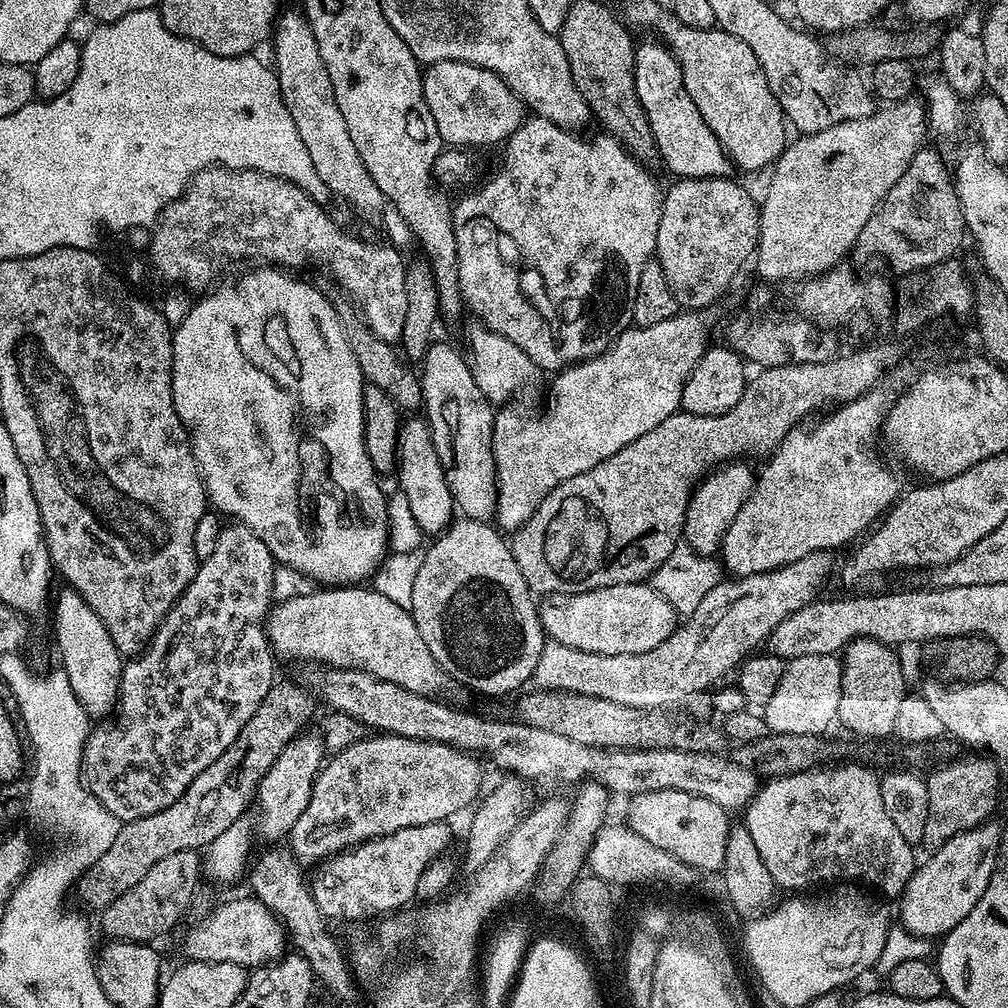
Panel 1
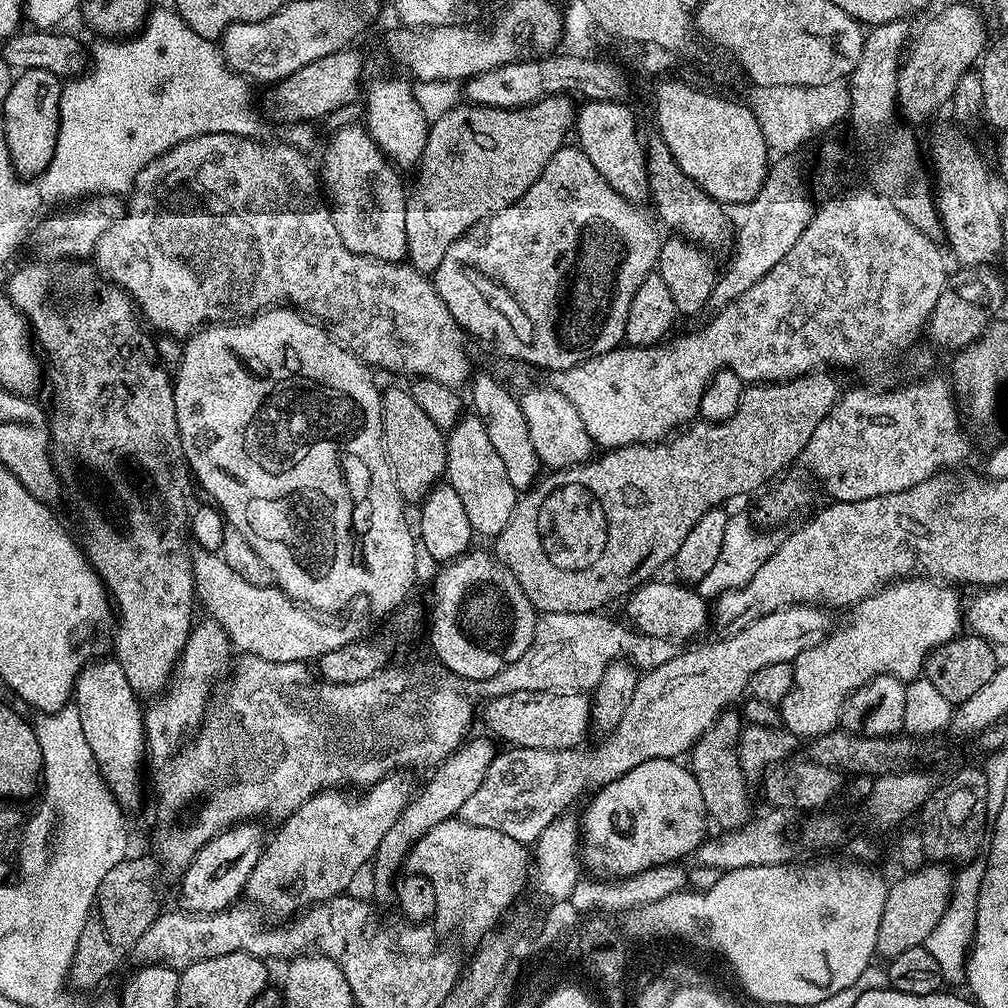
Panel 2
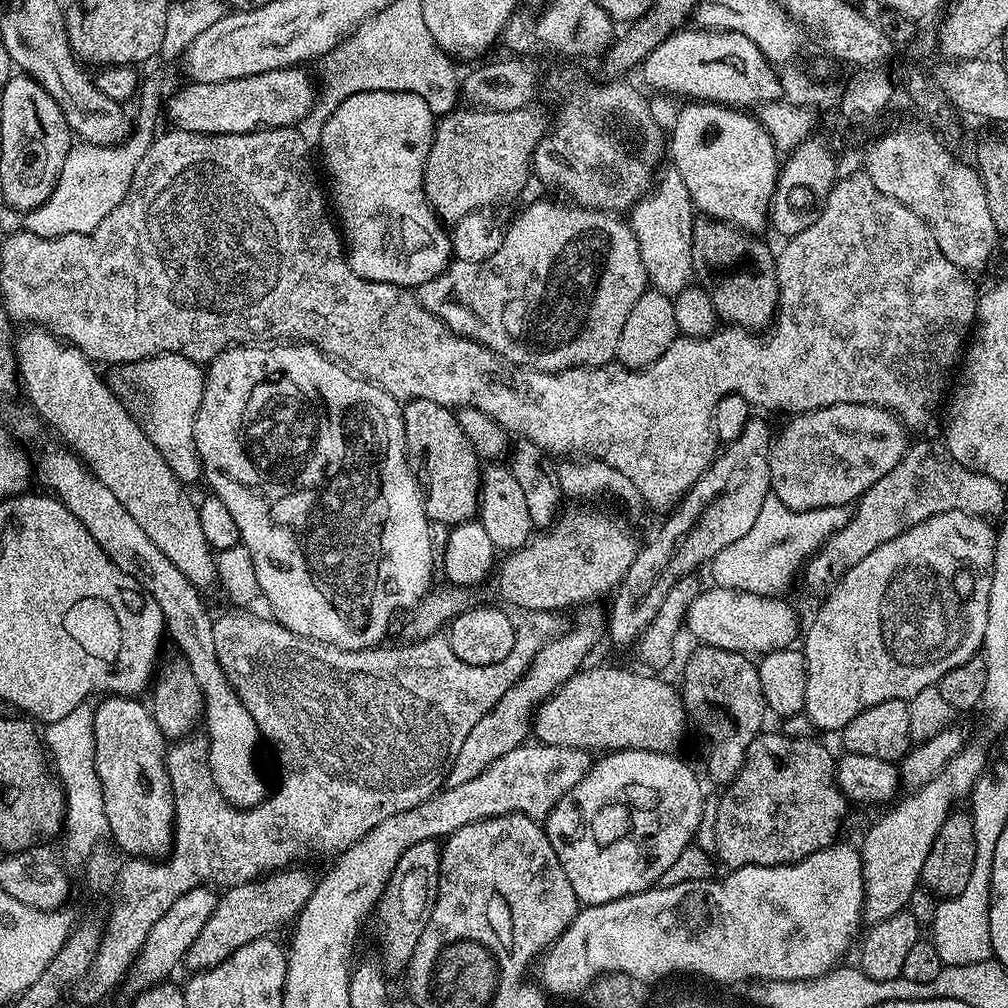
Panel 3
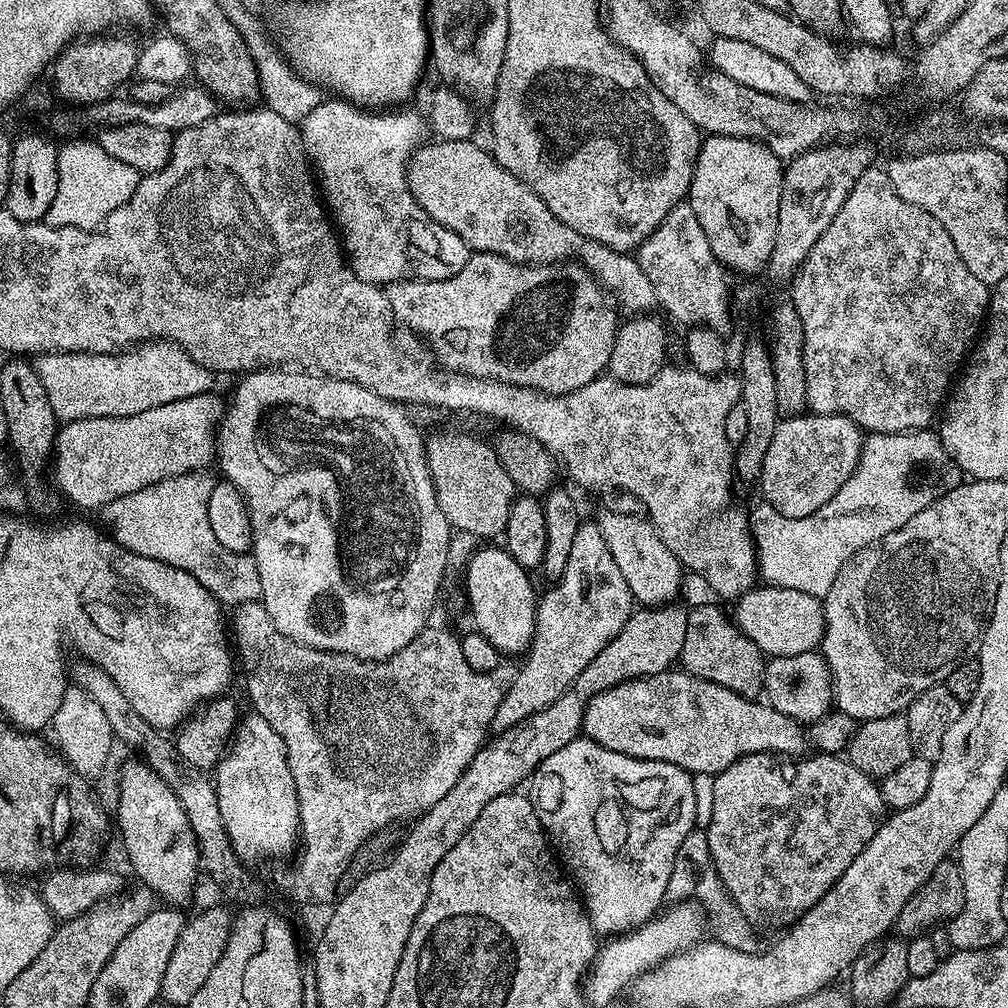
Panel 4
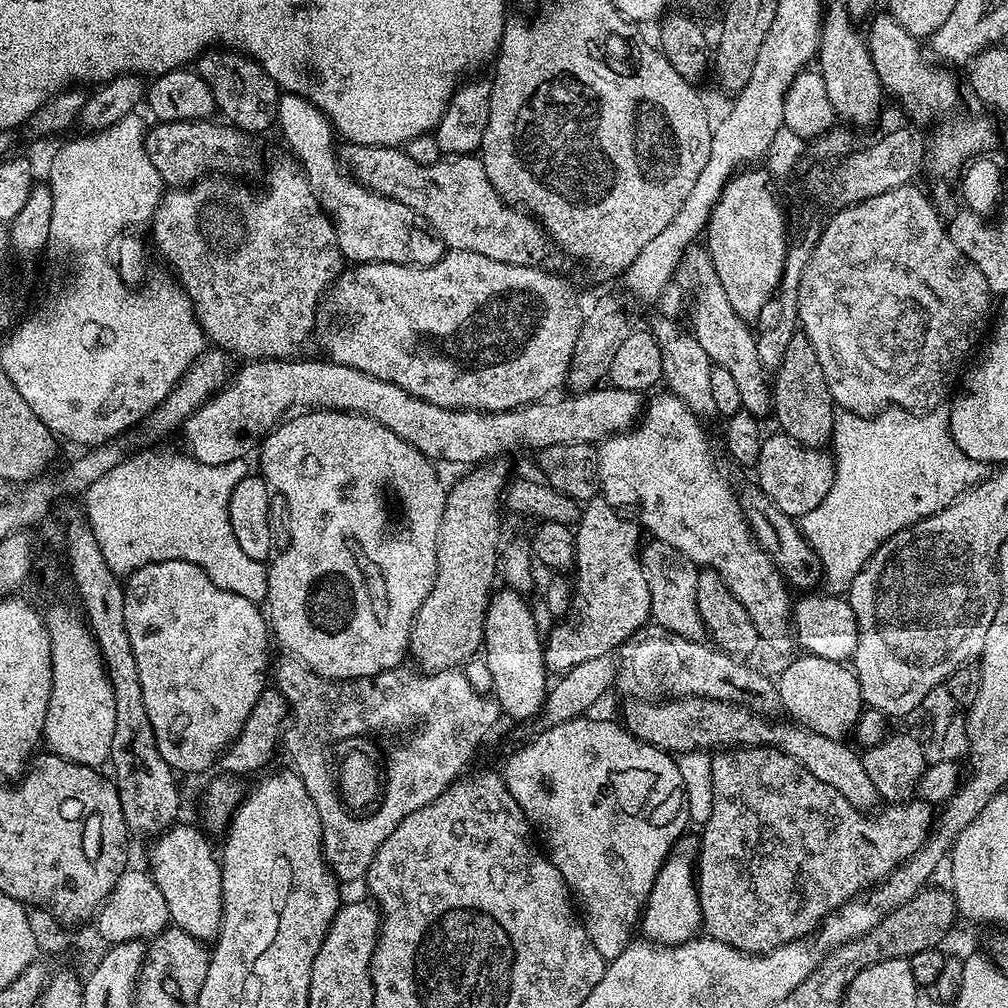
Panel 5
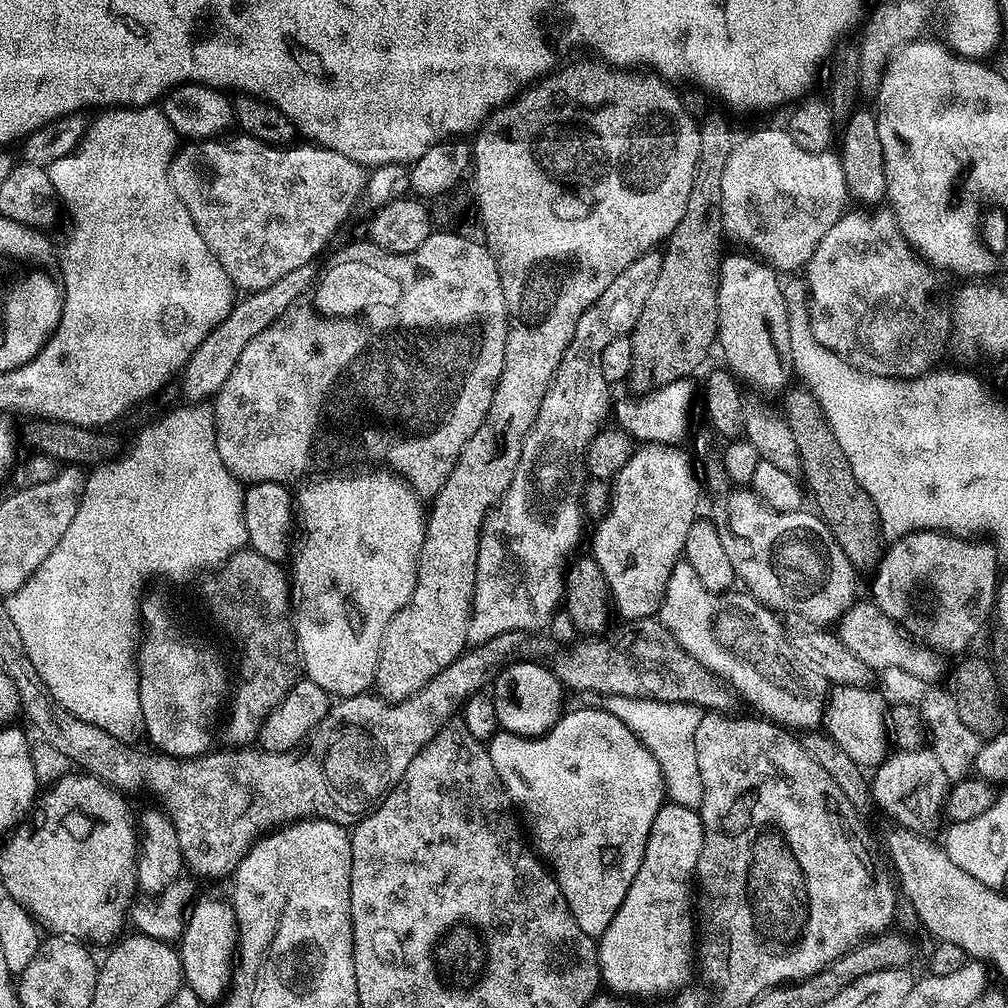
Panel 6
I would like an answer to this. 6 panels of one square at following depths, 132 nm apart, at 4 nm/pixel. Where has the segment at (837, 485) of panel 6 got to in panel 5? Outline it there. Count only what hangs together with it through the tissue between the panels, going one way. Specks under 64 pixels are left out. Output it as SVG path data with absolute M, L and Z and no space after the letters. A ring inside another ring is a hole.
M797 334L790 338L786 354L782 354L780 367L775 369L770 384L772 393L772 412L780 423L779 431L805 448L829 447L832 438L832 418L834 405L826 378L822 374L822 362L814 354L814 346L807 336Z

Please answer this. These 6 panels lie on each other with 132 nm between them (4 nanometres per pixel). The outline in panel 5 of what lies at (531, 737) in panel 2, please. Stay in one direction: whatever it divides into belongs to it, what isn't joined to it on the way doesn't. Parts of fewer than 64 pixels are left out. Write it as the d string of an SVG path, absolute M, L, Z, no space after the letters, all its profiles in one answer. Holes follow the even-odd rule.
M687 696L684 700L663 702L628 700L625 705L623 727L639 740L662 748L669 754L699 752L701 749L727 750L741 746L771 746L785 752L803 768L810 770L810 774L814 774L818 782L834 786L834 790L838 790L838 794L842 794L842 798L846 798L850 806L872 810L868 808L881 803L878 790L874 790L874 782L870 782L870 777L866 775L863 755L851 743L848 745L844 740L826 738L826 734L818 734L805 728L803 724L776 724L780 722L757 716L750 708L739 708L736 704L717 700L704 700L700 696Z

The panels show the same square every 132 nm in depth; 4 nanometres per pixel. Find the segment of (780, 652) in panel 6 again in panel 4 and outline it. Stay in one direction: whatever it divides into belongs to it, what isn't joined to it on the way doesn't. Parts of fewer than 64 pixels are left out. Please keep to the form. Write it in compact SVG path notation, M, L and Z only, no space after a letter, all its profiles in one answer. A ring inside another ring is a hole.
M600 512L594 516L594 522L600 527L602 538L614 558L614 566L622 570L622 578L626 586L630 586L633 601L640 606L671 604L680 592L685 569L670 546L662 542L651 520L640 516L631 516L628 512Z

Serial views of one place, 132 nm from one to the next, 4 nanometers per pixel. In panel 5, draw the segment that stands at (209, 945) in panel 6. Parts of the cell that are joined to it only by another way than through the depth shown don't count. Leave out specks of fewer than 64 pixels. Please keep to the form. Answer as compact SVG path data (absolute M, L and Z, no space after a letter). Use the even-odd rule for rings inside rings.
M180 822L155 837L146 868L158 890L162 890L162 898L166 898L169 921L196 940L212 942L222 922L222 874L217 853L212 853L208 845L209 837L196 828Z

